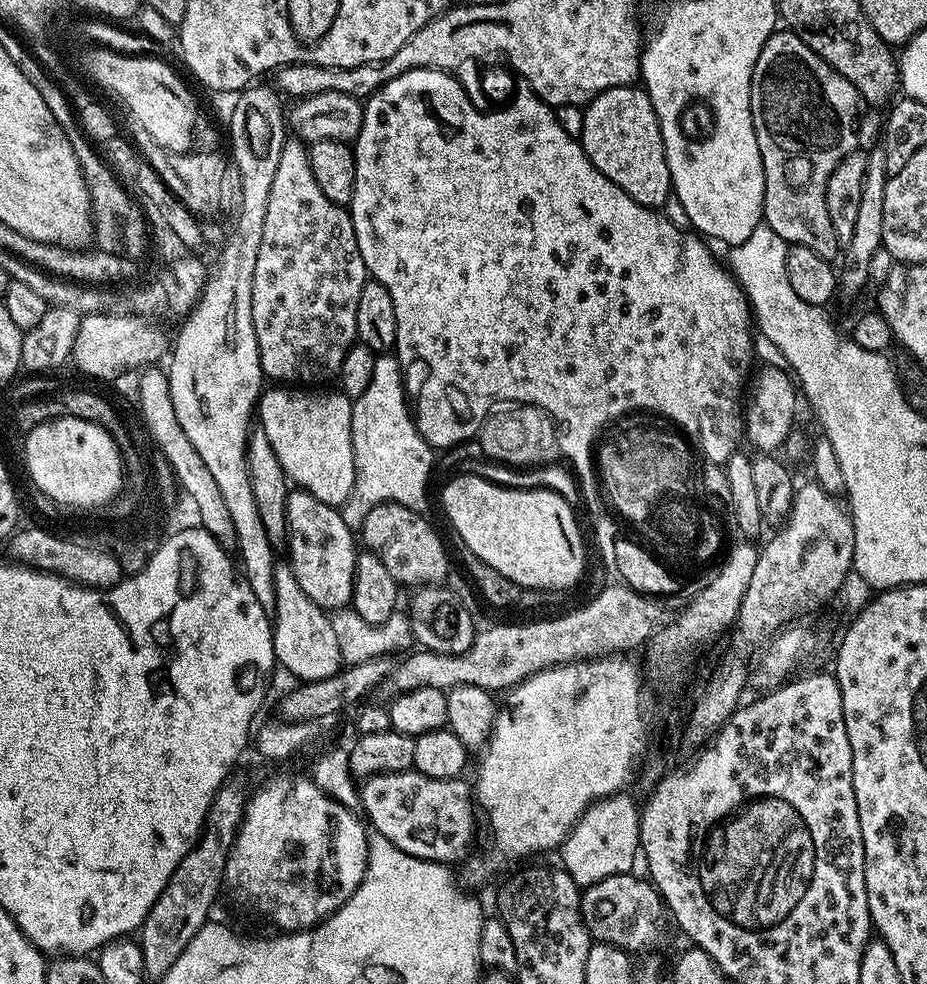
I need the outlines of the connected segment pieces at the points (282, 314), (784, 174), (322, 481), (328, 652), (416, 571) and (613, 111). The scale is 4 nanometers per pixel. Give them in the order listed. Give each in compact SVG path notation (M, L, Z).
M288 138L284 141L282 158L278 158L278 170L274 170L274 182L270 185L270 202L266 202L266 222L262 226L262 246L258 246L258 262L254 266L252 279L252 321L254 334L258 338L258 354L260 365L269 381L279 382L284 386L316 386L319 380L339 377L342 358L346 358L346 350L357 343L356 323L358 322L358 298L362 294L362 286L369 280L368 267L362 262L362 254L358 250L358 238L354 234L354 222L351 211L343 204L330 202L326 194L322 194L322 186L314 179L310 170L310 158L305 141L299 138Z
M777 30L772 33L772 37L762 46L762 54L758 54L758 62L754 66L754 78L750 86L750 110L752 111L752 121L754 122L754 134L758 138L758 150L762 154L762 170L764 171L764 218L763 223L769 224L774 230L774 234L782 237L787 244L806 246L806 250L814 250L818 258L823 260L835 261L841 255L842 245L838 234L834 234L834 222L830 222L830 214L826 211L826 182L830 174L849 156L850 153L857 151L856 144L856 119L860 116L862 101L858 90L842 74L838 74L830 65L818 58L802 38L798 38L790 30Z
M270 386L261 391L257 417L289 481L319 501L341 507L354 486L352 440L352 400L334 389L318 392L316 388L290 389Z
M277 563L275 567L276 605L270 619L276 664L284 667L290 675L297 676L295 679L300 682L336 675L344 664L344 659L338 650L338 634L334 634L331 615L314 602L310 602L310 598L306 598L302 586L298 586L298 578L294 578L287 563Z
M386 502L374 506L374 510L366 514L358 529L363 547L373 552L378 562L382 562L382 566L386 566L390 578L394 578L398 586L405 589L408 587L408 590L440 586L447 581L444 579L448 576L448 552L444 549L439 534L432 529L428 518L423 512L415 512L401 504Z
M643 87L599 92L584 108L582 134L578 139L593 166L606 174L614 186L622 186L642 206L663 209L667 196L673 193L670 166L666 162L660 123Z

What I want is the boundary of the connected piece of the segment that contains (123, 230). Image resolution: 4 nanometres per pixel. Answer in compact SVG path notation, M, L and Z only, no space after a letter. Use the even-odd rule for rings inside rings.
M79 119L73 124L68 124L68 120L60 120L58 126L64 124L62 130L66 138L70 138L70 146L78 158L78 166L84 175L84 182L88 187L88 193L92 199L92 219L94 221L94 240L101 249L108 250L112 245L112 232L120 232L120 244L123 255L129 258L137 258L144 252L144 247L150 244L149 223L145 219L145 209L139 204L132 204L128 197L129 189L121 184L112 171L107 159L94 147L91 140L85 136L80 129Z

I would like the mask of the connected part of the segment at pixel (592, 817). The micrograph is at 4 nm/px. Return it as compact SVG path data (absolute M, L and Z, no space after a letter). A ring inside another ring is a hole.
M628 792L597 800L584 811L560 848L562 866L576 884L585 888L614 874L633 871L640 850L639 805Z

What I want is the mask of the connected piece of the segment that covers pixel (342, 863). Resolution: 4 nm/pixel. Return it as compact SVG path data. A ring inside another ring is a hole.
M307 775L304 776L276 776L273 780L268 780L260 789L251 793L250 799L244 810L244 818L240 821L240 828L236 832L236 840L232 844L232 849L226 862L224 871L223 887L228 888L236 895L236 900L244 904L249 900L252 908L256 912L261 912L272 924L277 924L281 933L302 932L309 928L315 928L316 925L324 923L329 916L336 913L339 908L358 890L358 886L364 880L364 871L368 865L368 837L369 833L364 832L366 824L359 815L352 813L353 809L347 804L340 804L333 796L328 796L320 787Z

